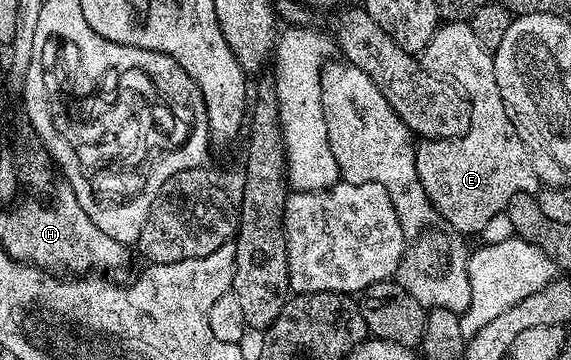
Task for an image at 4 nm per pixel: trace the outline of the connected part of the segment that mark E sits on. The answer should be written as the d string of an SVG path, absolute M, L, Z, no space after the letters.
M467 20L450 21L441 24L419 54L420 68L428 73L437 73L451 79L461 93L468 98L472 109L470 127L460 137L447 139L424 139L416 145L416 170L418 179L432 200L432 205L444 216L446 223L465 235L479 235L489 219L507 210L510 199L519 193L535 194L541 188L540 176L534 171L532 153L518 135L506 107L502 103L502 91L498 91L498 79L494 75L493 50L487 49L474 35Z

